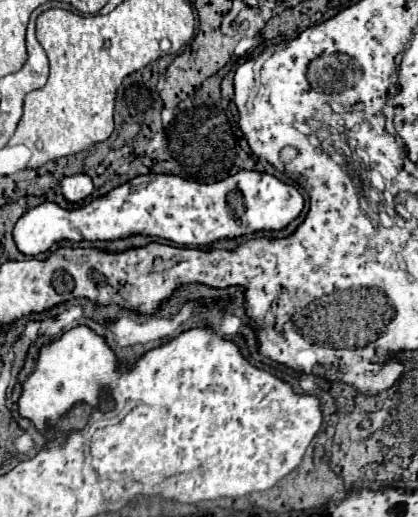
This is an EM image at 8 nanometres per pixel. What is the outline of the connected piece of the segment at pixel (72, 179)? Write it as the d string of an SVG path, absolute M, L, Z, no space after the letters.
M78 173L78 175L70 175L70 177L64 177L60 181L62 185L62 193L68 201L72 203L78 203L82 199L86 199L92 191L94 191L94 185L92 185L92 179L86 175L86 173Z

